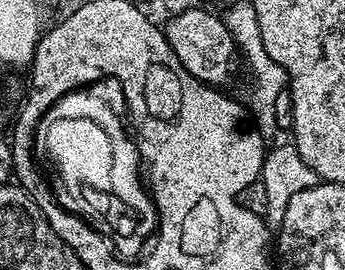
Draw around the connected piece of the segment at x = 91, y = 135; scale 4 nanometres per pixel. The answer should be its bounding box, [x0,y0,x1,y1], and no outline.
[41,90,152,232]

